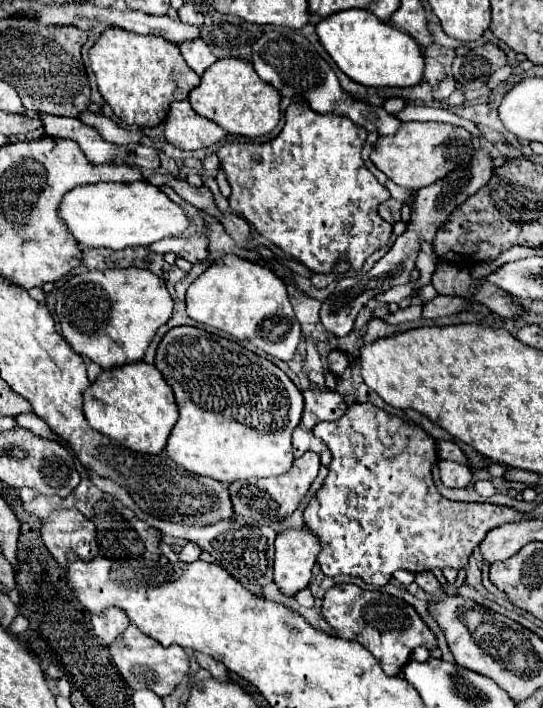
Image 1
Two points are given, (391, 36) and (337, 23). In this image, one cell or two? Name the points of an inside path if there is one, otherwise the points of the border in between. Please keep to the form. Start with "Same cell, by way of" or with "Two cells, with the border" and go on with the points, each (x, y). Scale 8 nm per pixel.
Same cell, by way of (382, 45), (372, 29), (340, 34), (336, 24)

